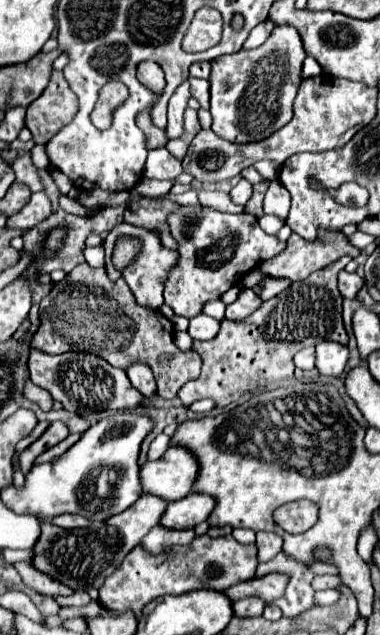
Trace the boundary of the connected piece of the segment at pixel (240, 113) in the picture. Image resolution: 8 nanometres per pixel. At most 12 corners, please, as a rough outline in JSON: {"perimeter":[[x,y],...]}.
{"perimeter":[[293,26],[211,68],[213,130],[259,142],[291,120]]}

